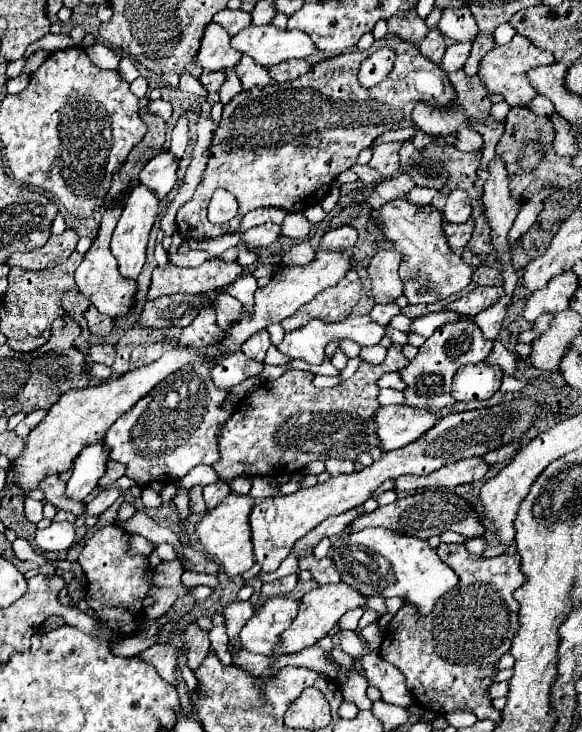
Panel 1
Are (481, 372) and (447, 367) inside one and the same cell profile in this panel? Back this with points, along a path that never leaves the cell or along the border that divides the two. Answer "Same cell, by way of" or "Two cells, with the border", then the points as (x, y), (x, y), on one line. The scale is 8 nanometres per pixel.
Two cells, with the border (456, 402), (456, 399), (451, 395), (451, 387), (453, 377), (457, 374), (457, 371), (462, 366), (486, 361)

